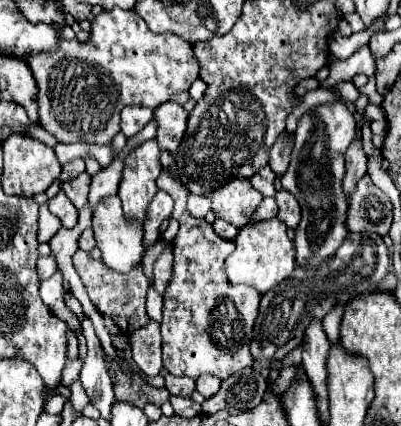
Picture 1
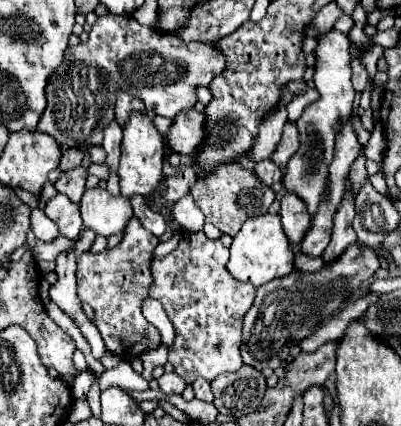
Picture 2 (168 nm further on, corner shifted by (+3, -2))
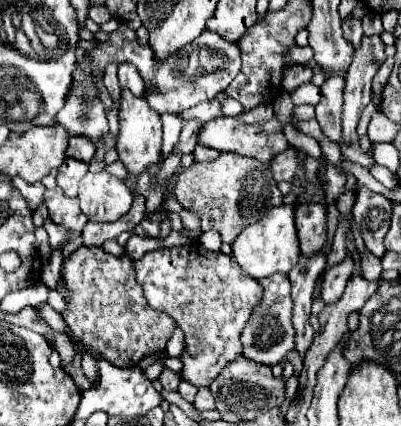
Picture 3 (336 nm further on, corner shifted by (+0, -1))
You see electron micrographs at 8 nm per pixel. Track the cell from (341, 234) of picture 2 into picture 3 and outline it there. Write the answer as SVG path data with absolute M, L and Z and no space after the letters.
M347 252L347 256L343 258L343 262L335 264L333 268L329 268L323 274L323 290L321 290L321 298L325 300L325 304L333 304L341 298L349 278L353 274L353 254Z

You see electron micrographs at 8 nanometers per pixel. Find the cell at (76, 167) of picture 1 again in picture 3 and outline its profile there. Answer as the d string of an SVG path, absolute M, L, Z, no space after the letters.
M71 136L69 138L69 148L67 148L67 158L75 158L81 162L91 162L95 154L95 144L89 138L81 138L81 136Z

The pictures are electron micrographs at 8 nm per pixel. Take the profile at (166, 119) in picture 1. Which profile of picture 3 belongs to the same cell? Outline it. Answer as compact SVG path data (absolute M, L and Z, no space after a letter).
M283 92L279 96L279 110L275 112L275 116L269 122L265 122L265 124L245 124L245 122L239 122L237 118L231 118L231 116L219 116L219 118L209 120L201 126L199 136L197 136L197 144L205 146L205 148L215 148L215 150L221 150L221 152L237 152L237 154L243 154L243 156L253 156L253 158L261 160L263 164L267 164L273 154L279 154L279 152L289 148L289 142L285 138L283 128L291 122L291 112L293 112L291 96L287 92Z

